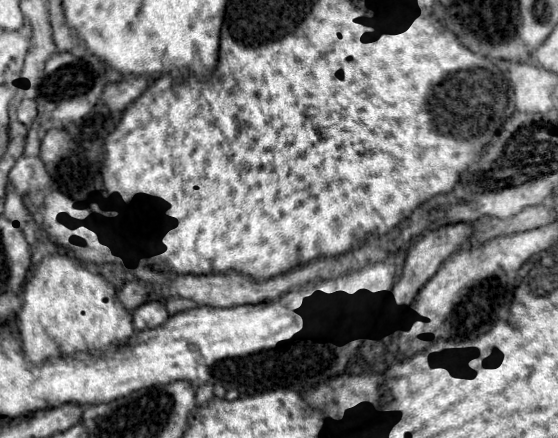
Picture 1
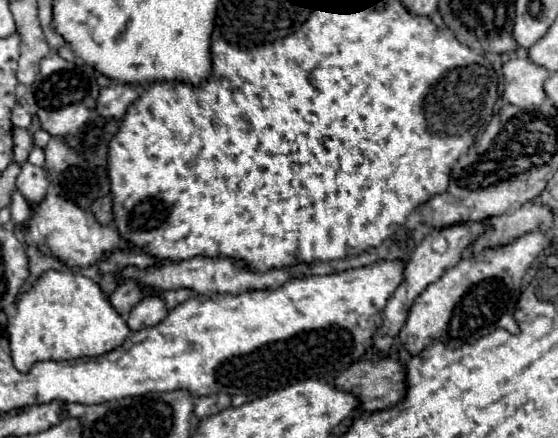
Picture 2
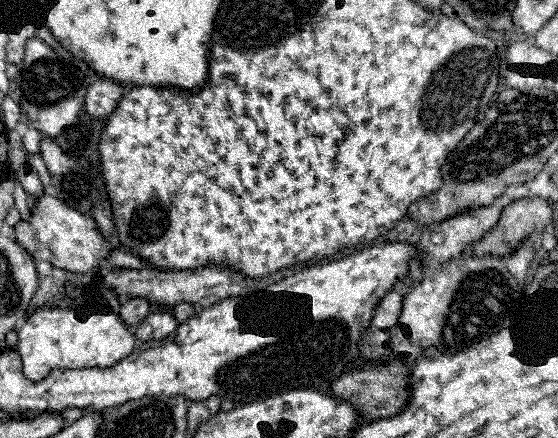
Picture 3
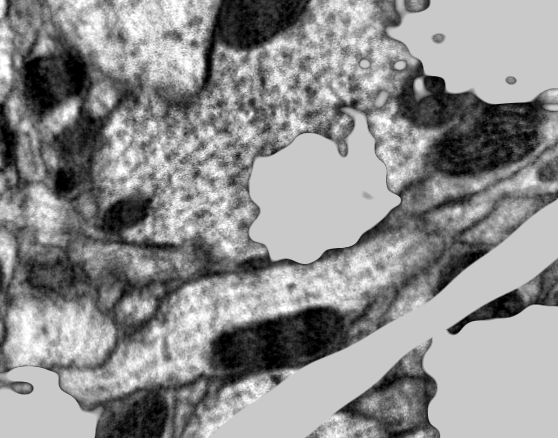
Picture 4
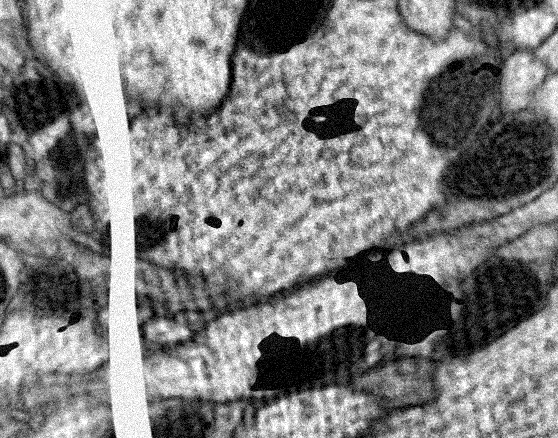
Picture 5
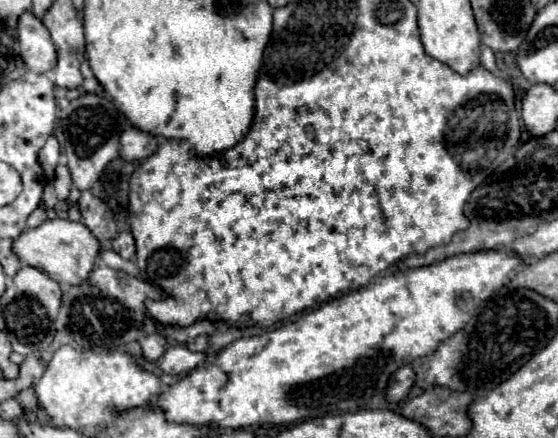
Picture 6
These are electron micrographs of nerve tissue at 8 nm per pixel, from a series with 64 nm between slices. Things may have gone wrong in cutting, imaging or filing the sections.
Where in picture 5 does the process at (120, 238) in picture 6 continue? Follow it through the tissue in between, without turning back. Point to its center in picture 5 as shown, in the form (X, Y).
(83, 220)

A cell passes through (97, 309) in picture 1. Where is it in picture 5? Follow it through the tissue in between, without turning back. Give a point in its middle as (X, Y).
(26, 348)

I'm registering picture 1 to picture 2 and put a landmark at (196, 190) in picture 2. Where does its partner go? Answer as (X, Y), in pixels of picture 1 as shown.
(183, 199)

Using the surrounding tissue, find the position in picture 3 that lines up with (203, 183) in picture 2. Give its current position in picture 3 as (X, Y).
(199, 177)

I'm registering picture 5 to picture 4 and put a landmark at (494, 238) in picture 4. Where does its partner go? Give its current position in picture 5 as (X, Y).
(532, 254)

